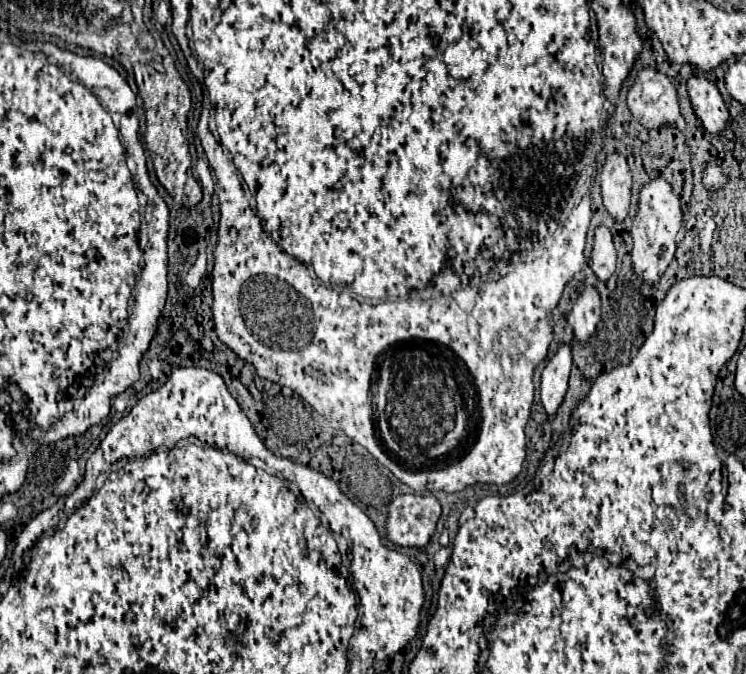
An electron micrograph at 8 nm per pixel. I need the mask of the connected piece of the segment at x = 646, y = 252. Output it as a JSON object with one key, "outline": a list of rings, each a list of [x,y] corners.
{"outline":[[[655,177],[647,181],[639,191],[639,205],[637,215],[633,219],[631,235],[633,235],[633,269],[635,275],[641,277],[647,283],[657,283],[667,265],[671,263],[675,249],[677,249],[677,233],[683,227],[683,213],[681,213],[681,201],[675,195],[673,187],[667,183],[665,177]]]}

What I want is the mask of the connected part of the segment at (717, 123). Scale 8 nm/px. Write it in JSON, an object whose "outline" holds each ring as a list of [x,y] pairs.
{"outline":[[[691,75],[687,81],[687,91],[691,105],[695,109],[695,115],[699,117],[703,129],[711,135],[717,135],[725,129],[725,123],[729,119],[727,105],[723,103],[723,97],[717,89],[717,85],[701,75]]]}

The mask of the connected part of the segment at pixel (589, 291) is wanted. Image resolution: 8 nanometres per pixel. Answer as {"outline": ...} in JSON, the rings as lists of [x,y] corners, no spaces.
{"outline":[[[583,287],[583,291],[577,297],[577,303],[573,305],[573,311],[569,315],[569,323],[575,329],[575,339],[579,343],[585,343],[599,323],[599,293],[595,287]]]}

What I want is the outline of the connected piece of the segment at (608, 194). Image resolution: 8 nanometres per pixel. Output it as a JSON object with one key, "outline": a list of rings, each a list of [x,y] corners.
{"outline":[[[617,151],[607,155],[607,161],[601,169],[601,193],[611,217],[623,221],[629,213],[631,199],[631,169],[625,155]]]}

